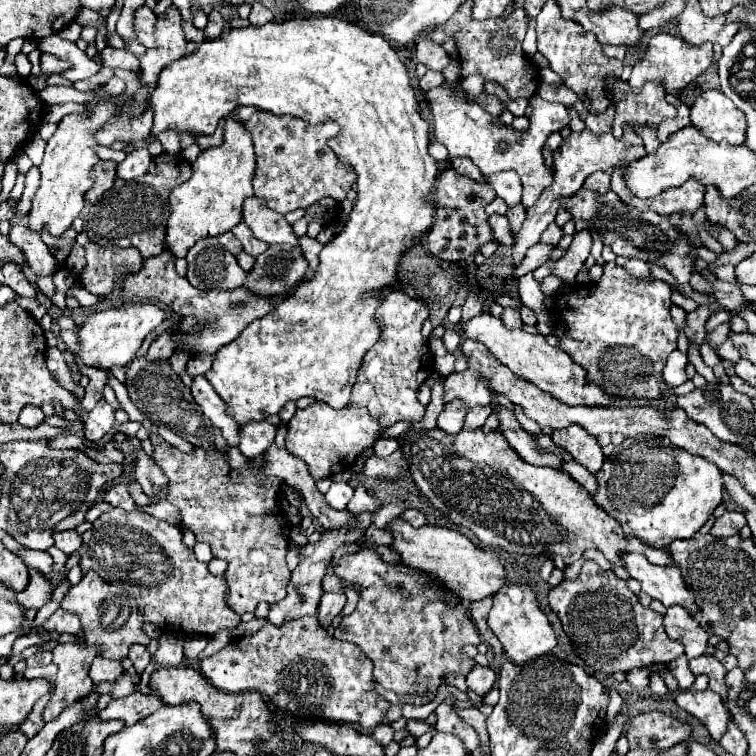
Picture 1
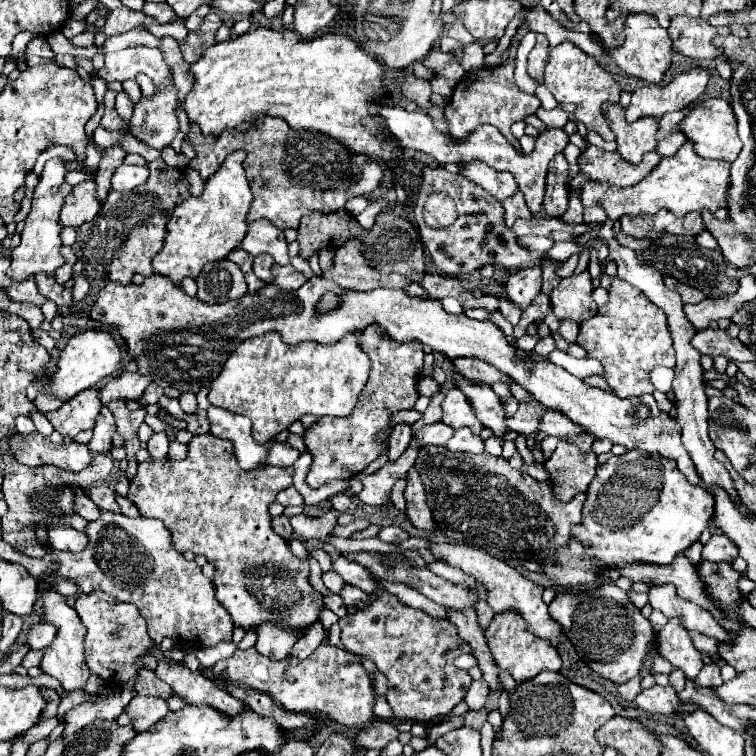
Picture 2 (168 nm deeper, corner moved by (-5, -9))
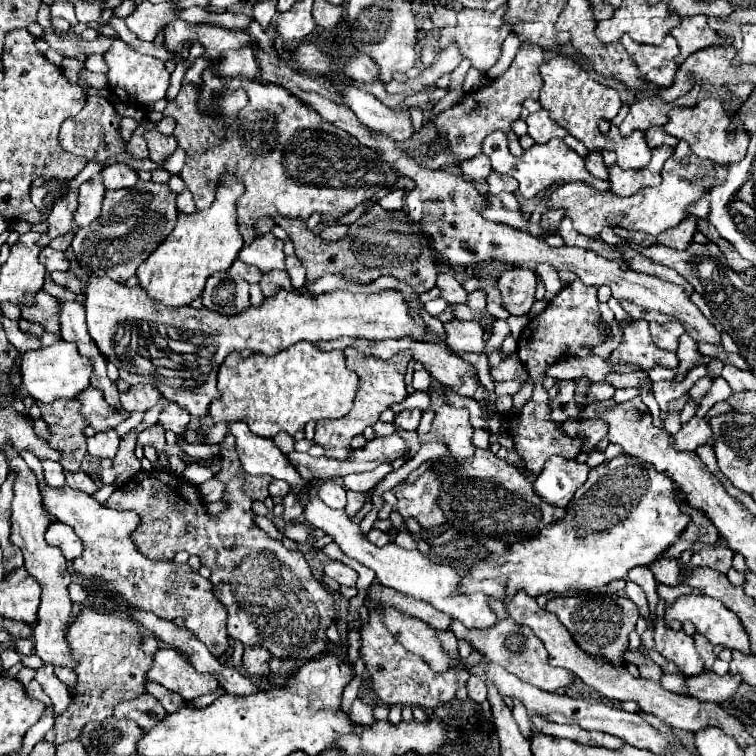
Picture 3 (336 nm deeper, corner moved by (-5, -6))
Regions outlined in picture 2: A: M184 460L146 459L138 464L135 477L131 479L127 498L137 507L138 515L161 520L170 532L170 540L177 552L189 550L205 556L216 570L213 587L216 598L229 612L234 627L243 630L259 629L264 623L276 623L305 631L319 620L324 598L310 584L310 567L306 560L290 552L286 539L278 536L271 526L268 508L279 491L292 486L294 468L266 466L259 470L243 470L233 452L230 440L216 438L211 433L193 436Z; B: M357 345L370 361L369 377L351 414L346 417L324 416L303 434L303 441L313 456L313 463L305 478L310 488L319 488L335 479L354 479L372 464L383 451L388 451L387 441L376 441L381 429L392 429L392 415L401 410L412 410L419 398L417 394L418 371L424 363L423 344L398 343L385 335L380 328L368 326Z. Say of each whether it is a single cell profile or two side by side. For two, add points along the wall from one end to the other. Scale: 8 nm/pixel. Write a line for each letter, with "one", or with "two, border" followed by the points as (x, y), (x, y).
A: one
B: one

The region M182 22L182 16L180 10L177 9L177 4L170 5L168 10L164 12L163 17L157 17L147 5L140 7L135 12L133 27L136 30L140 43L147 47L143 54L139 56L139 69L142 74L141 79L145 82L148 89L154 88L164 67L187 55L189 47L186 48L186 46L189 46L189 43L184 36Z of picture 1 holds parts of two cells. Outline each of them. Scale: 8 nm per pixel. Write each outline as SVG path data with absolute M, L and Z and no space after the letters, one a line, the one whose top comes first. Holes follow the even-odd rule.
M177 4L170 5L163 17L157 17L153 39L155 46L146 48L139 56L141 79L148 89L154 88L164 67L187 55L189 43L184 36L182 22Z
M147 5L140 7L139 10L135 12L133 27L136 30L140 43L147 48L155 46L153 39L156 23L157 15L155 15Z

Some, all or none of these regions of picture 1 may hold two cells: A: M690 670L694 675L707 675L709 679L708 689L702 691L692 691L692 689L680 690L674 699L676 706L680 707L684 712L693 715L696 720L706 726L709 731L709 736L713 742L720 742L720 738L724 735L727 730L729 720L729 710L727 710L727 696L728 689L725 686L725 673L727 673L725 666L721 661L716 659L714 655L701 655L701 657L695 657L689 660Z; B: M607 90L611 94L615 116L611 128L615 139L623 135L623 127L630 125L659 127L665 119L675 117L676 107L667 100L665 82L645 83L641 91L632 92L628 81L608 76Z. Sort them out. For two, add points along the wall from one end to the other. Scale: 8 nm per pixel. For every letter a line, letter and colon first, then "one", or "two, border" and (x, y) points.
A: two, border (708, 688), (716, 692), (725, 705)
B: one

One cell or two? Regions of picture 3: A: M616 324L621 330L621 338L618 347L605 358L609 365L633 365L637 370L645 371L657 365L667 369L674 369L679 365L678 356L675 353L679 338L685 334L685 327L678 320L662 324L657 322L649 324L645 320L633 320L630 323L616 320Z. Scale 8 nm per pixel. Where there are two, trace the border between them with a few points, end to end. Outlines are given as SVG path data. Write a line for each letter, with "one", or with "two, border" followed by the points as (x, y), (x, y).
A: two, border (650, 324), (649, 333), (651, 339), (659, 346), (675, 352)

